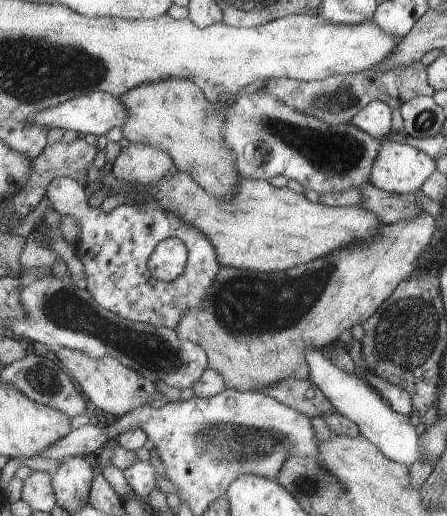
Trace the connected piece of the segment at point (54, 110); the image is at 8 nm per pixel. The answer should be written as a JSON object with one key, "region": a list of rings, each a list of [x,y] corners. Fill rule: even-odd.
{"region":[[[94,92],[82,97],[77,97],[61,103],[60,105],[50,107],[46,111],[42,111],[33,119],[34,123],[38,123],[40,127],[60,127],[62,129],[72,129],[82,135],[90,133],[100,136],[105,136],[110,129],[120,127],[121,129],[129,122],[130,107],[126,107],[124,100],[116,95],[106,92]]]}

